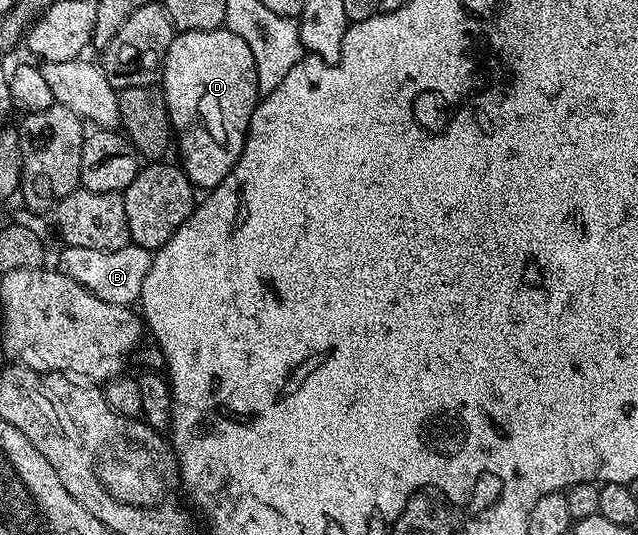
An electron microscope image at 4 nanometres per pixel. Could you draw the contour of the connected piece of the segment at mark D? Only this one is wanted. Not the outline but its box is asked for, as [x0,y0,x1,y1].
[161,28,261,192]

